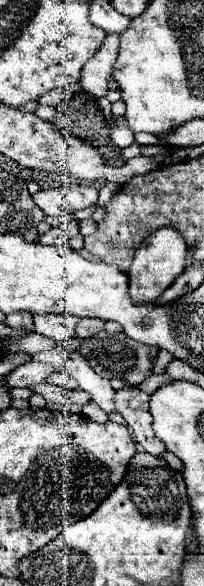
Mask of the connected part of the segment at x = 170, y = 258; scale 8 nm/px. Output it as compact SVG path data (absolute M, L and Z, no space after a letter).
M161 229L149 235L137 249L131 269L127 271L131 299L135 303L149 303L155 301L159 295L163 295L163 291L185 271L185 257L187 257L185 239L175 229Z

